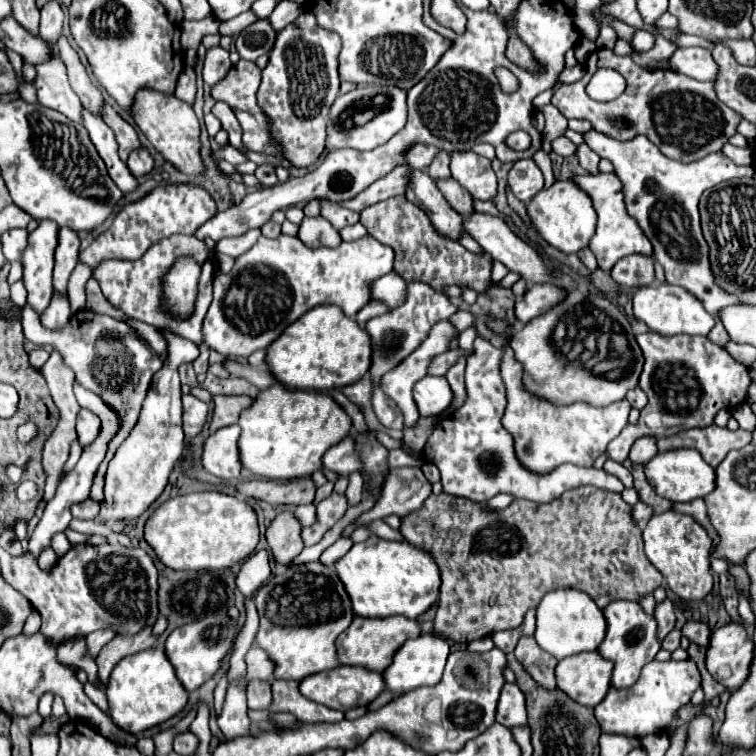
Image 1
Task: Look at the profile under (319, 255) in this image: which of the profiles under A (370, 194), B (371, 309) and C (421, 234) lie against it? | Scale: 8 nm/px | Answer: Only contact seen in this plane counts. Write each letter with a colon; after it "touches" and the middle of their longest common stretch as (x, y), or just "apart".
A: apart
B: touches (362, 307)
C: touches (387, 245)

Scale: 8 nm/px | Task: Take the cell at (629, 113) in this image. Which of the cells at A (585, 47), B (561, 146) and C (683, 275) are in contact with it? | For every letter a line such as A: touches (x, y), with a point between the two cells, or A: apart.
A: touches (589, 56)
B: apart
C: touches (654, 144)

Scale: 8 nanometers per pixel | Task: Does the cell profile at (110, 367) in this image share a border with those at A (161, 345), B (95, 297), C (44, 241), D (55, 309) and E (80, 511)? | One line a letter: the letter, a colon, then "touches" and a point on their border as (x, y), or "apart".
A: touches (143, 338)
B: touches (105, 314)
C: touches (33, 308)
D: touches (55, 328)
E: touches (93, 499)

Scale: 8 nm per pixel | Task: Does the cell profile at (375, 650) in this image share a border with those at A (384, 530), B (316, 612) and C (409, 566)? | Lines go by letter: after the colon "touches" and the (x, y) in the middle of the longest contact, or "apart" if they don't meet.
A: apart
B: touches (337, 638)
C: touches (385, 616)

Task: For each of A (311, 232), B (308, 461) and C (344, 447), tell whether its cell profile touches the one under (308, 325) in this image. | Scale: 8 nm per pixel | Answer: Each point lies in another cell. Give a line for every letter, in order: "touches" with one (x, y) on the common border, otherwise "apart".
A: apart
B: touches (300, 389)
C: apart

